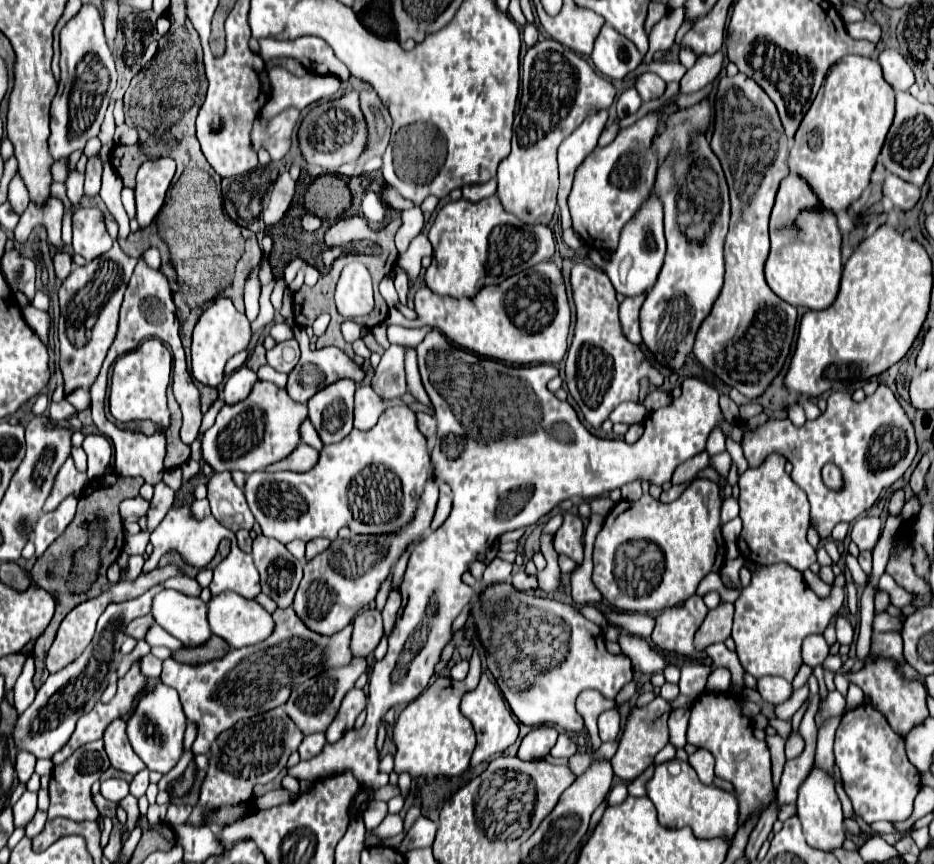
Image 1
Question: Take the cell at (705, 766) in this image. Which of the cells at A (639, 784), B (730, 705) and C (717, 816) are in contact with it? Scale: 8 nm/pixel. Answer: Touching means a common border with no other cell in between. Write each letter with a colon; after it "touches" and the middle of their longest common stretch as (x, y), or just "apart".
A: apart
B: touches (712, 756)
C: touches (696, 774)

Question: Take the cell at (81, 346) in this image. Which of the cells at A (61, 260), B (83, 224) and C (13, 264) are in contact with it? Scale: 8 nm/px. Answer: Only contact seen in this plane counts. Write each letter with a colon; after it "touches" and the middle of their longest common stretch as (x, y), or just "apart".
A: touches (69, 274)
B: touches (101, 254)
C: apart

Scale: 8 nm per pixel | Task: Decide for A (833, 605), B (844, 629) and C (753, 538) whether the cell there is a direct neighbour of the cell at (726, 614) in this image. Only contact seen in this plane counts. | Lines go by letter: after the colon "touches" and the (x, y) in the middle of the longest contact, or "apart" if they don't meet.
A: touches (732, 619)
B: apart
C: apart

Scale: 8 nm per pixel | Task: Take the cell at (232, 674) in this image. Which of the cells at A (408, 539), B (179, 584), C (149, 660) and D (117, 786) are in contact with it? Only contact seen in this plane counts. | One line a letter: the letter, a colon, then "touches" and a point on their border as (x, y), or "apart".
A: touches (313, 630)
B: apart
C: touches (161, 669)
D: apart

